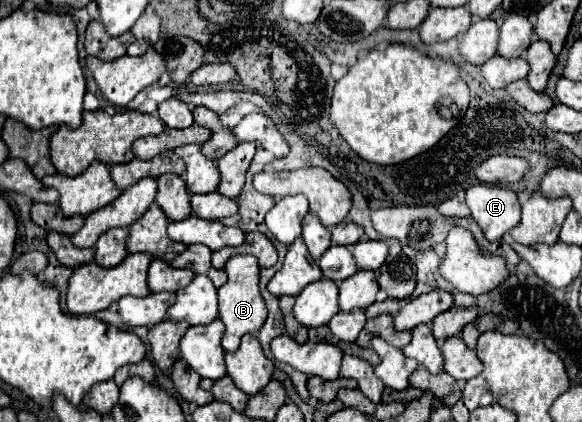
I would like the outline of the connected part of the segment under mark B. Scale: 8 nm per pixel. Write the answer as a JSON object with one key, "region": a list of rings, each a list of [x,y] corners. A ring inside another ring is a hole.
{"region":[[[236,255],[228,259],[226,263],[226,273],[228,281],[218,289],[218,301],[220,301],[220,319],[226,325],[226,333],[222,337],[222,347],[224,351],[236,351],[240,347],[240,339],[246,333],[256,333],[262,325],[264,319],[268,317],[268,309],[264,305],[264,299],[260,295],[260,267],[254,255]]]}

